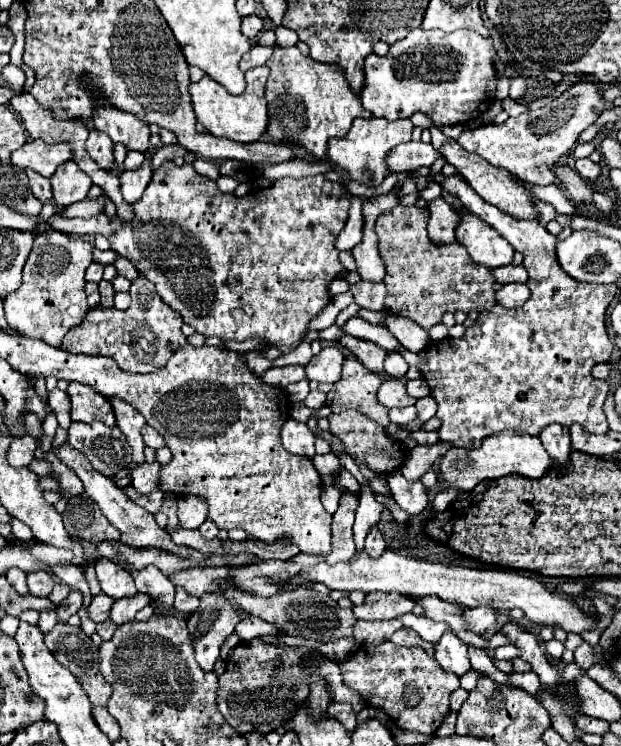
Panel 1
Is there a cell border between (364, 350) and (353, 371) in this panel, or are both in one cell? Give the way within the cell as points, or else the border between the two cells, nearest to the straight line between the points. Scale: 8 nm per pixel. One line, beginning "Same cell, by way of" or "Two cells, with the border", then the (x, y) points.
Two cells, with the border (354, 357), (356, 357), (356, 359), (361, 364), (363, 364), (365, 368), (371, 370), (371, 372), (381, 373)

